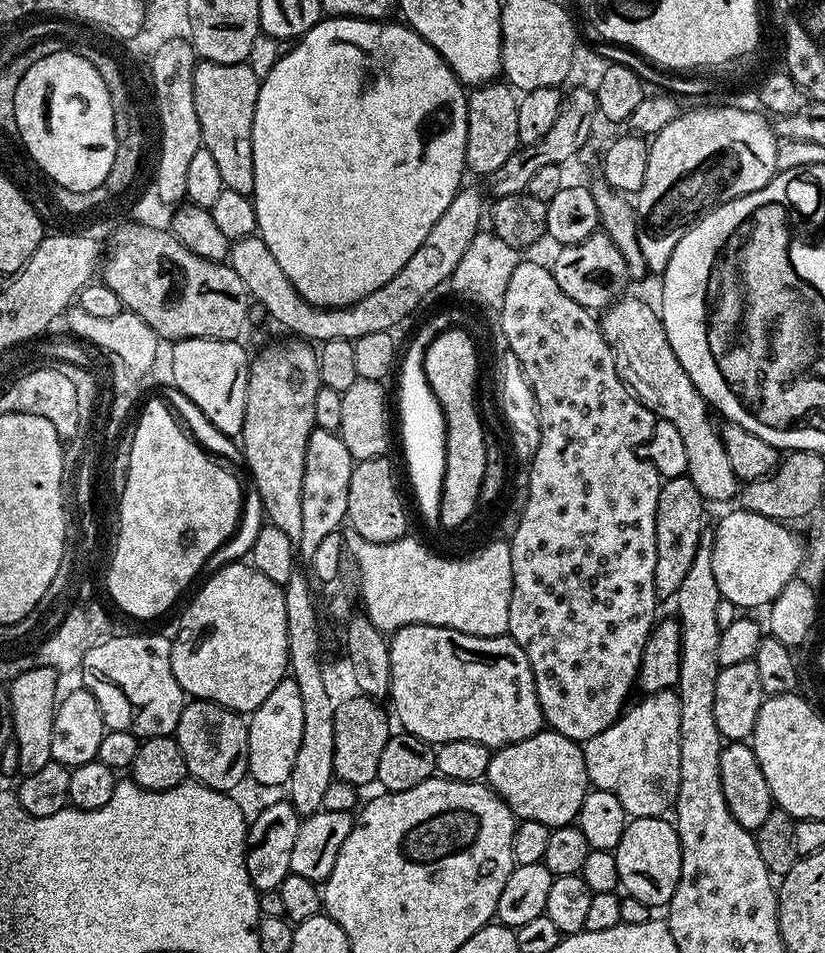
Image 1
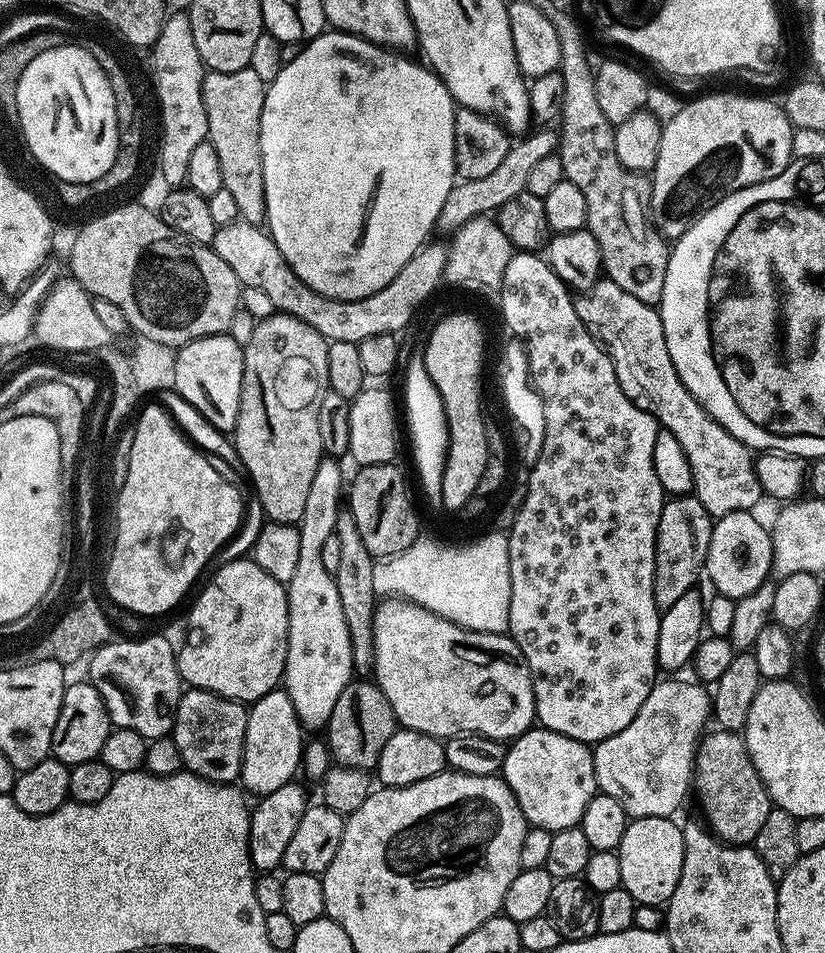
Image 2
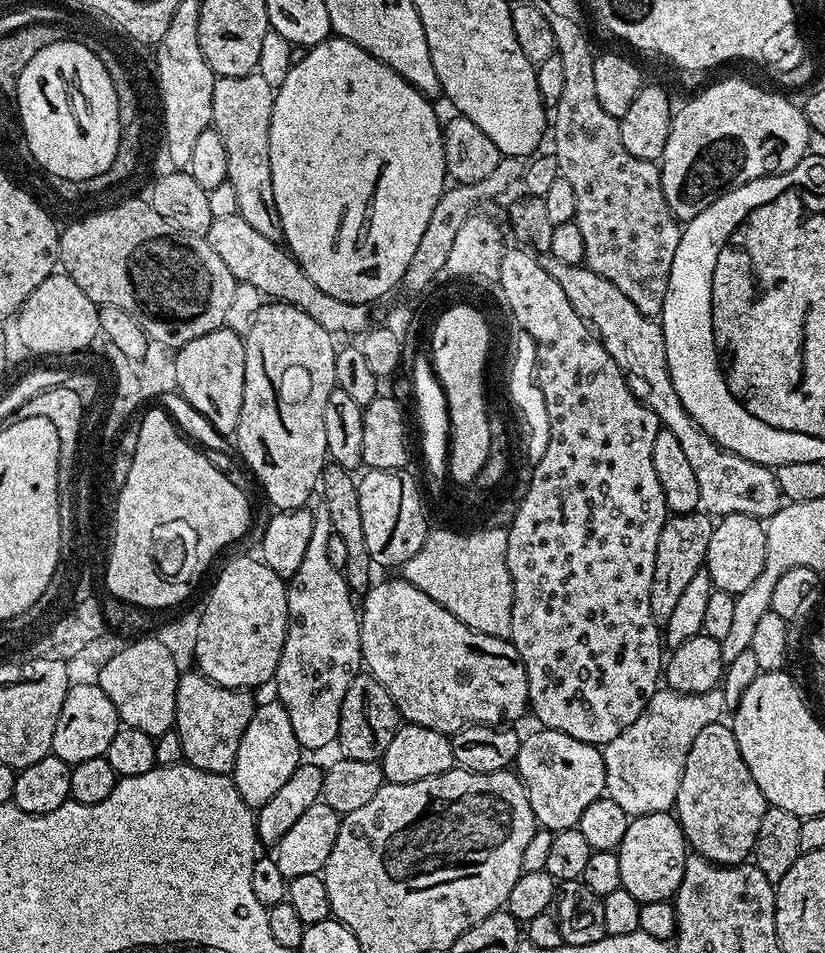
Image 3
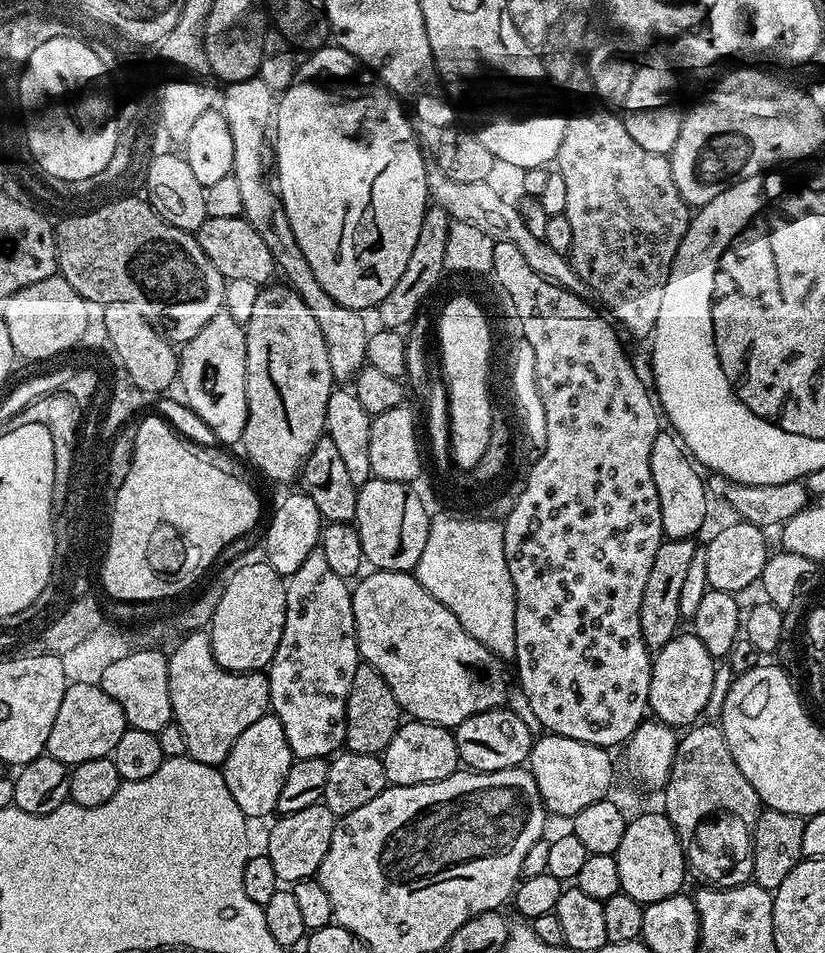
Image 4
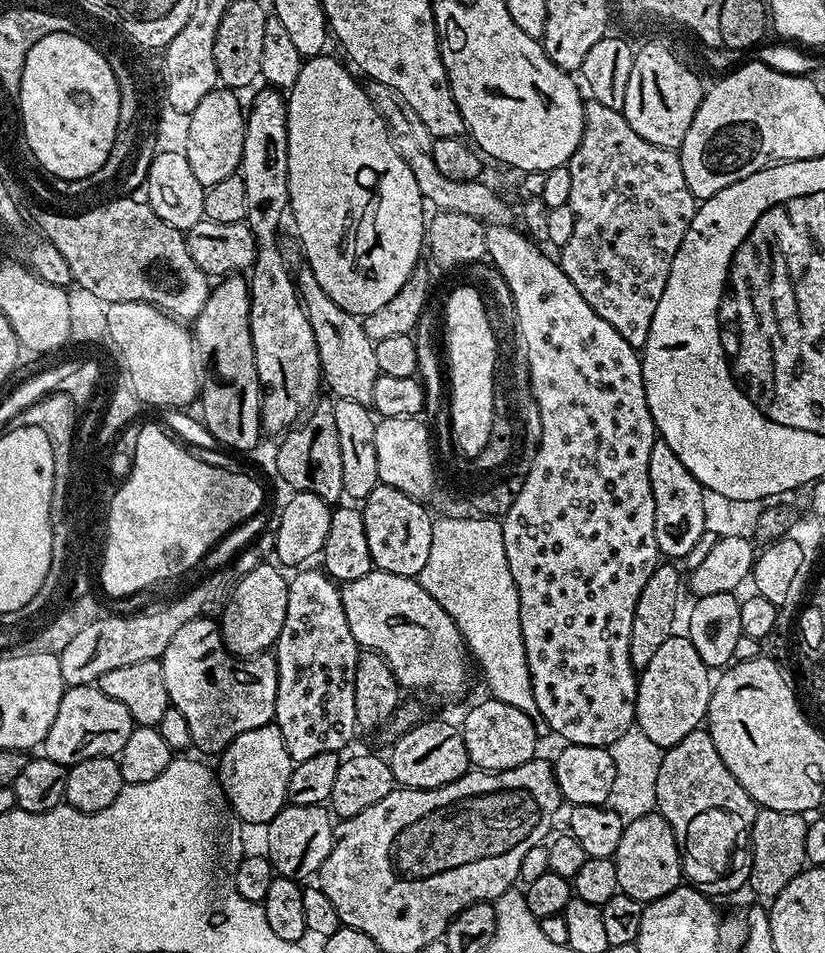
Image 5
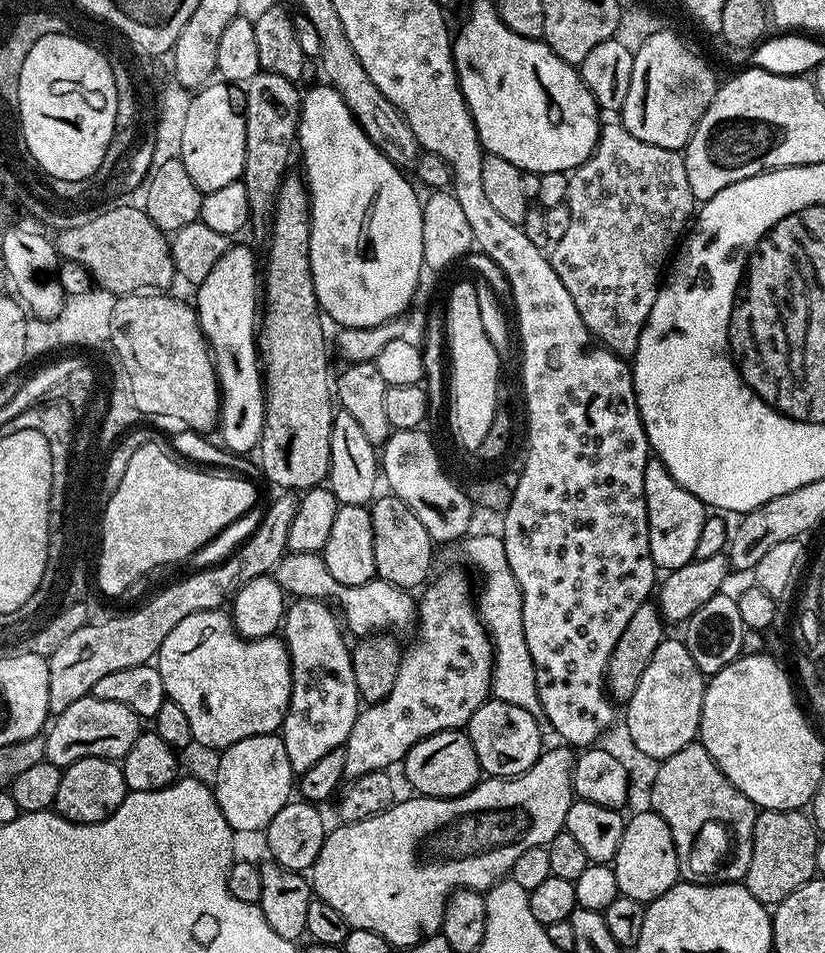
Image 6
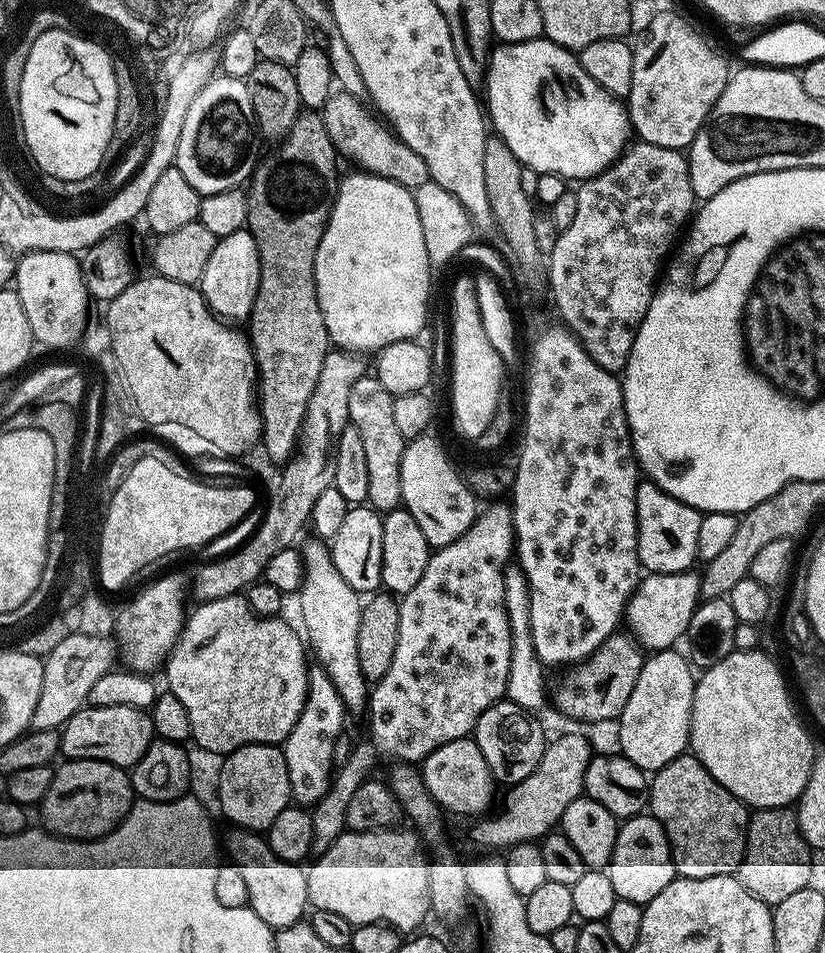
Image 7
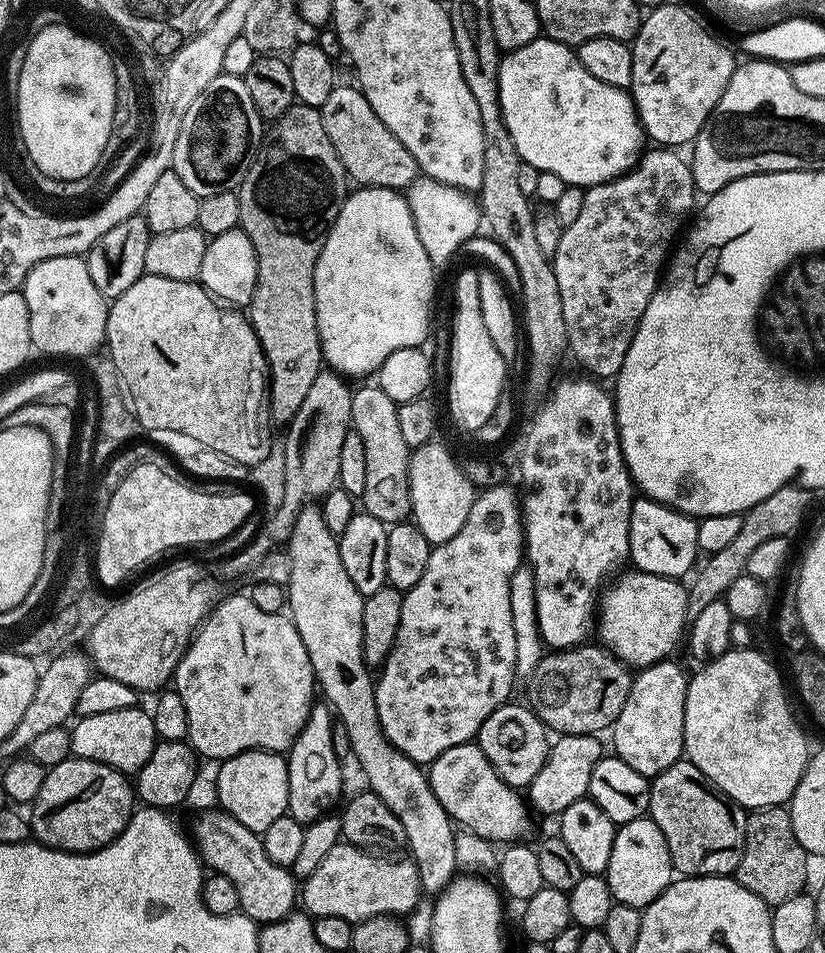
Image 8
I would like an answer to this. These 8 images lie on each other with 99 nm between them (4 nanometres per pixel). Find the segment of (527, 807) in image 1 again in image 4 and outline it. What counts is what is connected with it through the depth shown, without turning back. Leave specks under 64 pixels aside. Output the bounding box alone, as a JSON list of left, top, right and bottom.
[526,734,613,818]

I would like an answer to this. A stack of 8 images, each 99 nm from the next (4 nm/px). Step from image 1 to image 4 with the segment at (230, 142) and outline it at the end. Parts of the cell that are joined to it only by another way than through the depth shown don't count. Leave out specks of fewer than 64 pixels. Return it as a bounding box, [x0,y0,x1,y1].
[218,75,370,381]

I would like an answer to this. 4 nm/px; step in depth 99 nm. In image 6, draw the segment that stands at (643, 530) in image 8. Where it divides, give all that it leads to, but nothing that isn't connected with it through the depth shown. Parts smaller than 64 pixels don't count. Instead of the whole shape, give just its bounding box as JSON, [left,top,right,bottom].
[646,459,706,569]

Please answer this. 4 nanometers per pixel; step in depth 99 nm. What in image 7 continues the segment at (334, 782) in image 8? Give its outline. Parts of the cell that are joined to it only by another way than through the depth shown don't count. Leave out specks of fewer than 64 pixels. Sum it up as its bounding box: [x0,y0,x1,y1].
[282,667,346,802]

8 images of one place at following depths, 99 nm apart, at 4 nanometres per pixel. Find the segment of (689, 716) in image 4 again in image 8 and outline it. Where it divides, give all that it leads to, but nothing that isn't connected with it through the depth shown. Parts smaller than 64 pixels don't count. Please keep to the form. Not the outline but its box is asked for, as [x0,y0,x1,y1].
[610,659,689,778]

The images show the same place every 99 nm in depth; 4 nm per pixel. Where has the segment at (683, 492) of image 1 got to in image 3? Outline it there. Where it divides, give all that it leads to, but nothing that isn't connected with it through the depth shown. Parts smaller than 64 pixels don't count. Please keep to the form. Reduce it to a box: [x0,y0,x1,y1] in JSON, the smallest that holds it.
[650,510,713,626]

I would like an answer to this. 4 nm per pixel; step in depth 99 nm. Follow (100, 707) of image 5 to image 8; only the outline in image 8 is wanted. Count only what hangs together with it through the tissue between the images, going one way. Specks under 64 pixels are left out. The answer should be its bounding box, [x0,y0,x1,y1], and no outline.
[70,706,158,774]

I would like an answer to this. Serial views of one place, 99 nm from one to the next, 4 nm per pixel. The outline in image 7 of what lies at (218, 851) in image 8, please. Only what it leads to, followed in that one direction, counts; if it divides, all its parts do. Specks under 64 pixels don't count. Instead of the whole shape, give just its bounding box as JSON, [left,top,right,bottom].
[240,834,310,930]

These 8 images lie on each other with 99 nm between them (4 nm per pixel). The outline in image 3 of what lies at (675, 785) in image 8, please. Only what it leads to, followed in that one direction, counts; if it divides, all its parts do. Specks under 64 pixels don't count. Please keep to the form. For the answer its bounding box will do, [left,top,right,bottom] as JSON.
[674,722,769,864]

